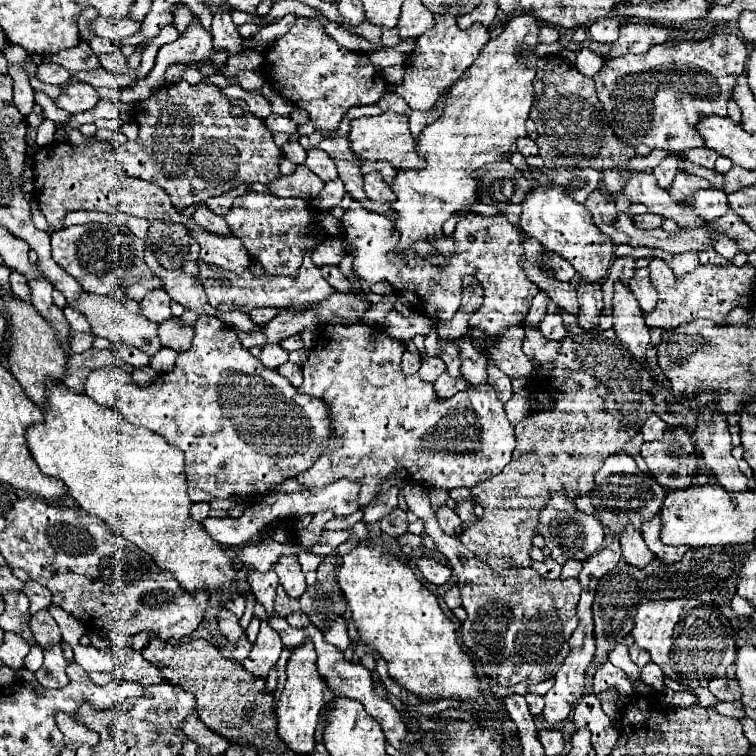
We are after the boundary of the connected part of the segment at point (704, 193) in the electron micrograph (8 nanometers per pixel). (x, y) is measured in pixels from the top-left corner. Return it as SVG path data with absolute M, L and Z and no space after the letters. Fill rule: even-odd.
M701 189L697 191L697 195L693 195L693 199L687 199L685 203L693 203L693 207L697 207L697 215L701 215L701 219L705 219L707 223L731 209L727 193L723 189Z

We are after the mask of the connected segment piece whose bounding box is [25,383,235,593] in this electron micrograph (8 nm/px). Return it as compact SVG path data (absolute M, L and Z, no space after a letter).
M49 383L47 387L47 407L43 411L45 421L31 425L25 433L27 447L37 461L39 469L65 483L69 495L85 509L89 515L97 515L113 529L123 535L139 549L149 553L163 573L171 573L183 589L195 591L221 591L229 589L235 579L235 567L231 557L225 553L223 545L215 543L205 527L191 517L191 499L183 489L183 453L169 445L161 435L125 423L117 411L101 407L89 399L85 393L73 393L65 385Z

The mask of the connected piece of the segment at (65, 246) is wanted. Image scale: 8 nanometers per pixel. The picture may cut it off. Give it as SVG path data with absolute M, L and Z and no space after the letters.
M87 223L77 227L65 227L51 233L51 255L59 267L73 275L81 287L97 295L127 295L141 301L147 291L161 287L161 281L149 271L143 261L145 243L123 227Z

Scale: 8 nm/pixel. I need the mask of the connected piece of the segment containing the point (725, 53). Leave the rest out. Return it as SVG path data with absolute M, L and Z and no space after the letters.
M719 33L705 41L669 41L653 45L645 55L623 55L617 59L605 59L603 67L593 75L597 85L597 97L607 111L609 125L621 143L647 145L651 149L687 151L693 147L705 147L705 141L697 133L697 123L707 115L727 115L727 101L733 97L737 77L745 71L747 43L733 33Z

